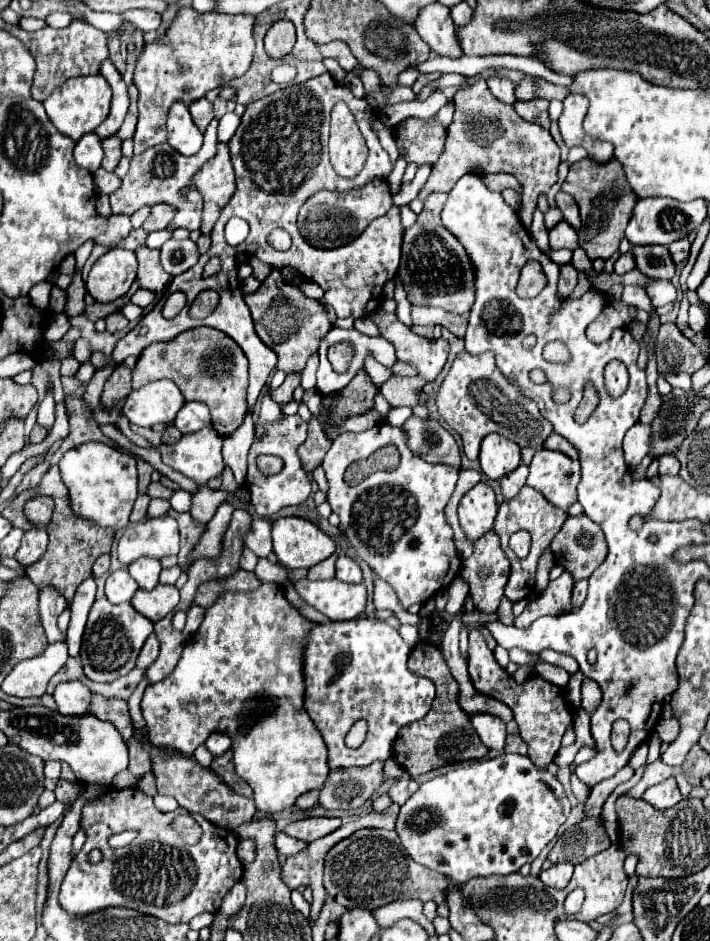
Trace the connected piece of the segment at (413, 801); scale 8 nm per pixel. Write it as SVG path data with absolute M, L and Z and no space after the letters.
M498 755L494 759L476 761L468 767L448 771L420 785L420 789L402 805L396 833L408 851L408 855L456 883L468 883L474 877L508 875L522 865L532 863L540 851L554 839L558 827L570 815L570 801L562 783L548 771L538 769L528 757L522 755Z

